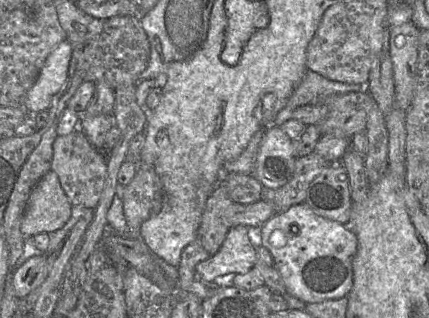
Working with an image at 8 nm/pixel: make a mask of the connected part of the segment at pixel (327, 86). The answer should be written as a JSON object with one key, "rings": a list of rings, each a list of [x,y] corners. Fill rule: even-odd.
{"rings":[[[307,70],[303,80],[292,93],[286,107],[278,113],[275,125],[281,126],[284,122],[293,119],[292,112],[299,106],[314,104],[316,100],[330,95],[363,91],[367,91],[366,84],[349,84],[333,81],[311,70]]]}

